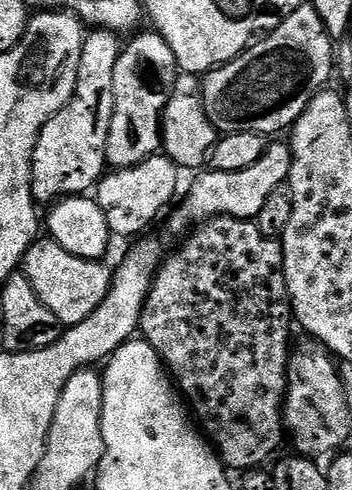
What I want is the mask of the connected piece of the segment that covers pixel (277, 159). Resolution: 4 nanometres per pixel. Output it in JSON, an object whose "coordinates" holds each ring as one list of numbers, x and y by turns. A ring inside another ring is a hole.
{"coordinates":[[270,143,267,144,265,155,256,163,252,163,252,167,244,167,244,171,199,172,195,176,199,177,191,183,186,198,184,198,185,193,181,198,182,206,180,206,180,201,177,208,169,214,171,231,185,234,195,223,205,223,214,217,257,218,260,207,264,207,268,195,272,195,272,191,276,191,276,187,287,184,291,167,292,155,289,144,274,145,274,143]]}

